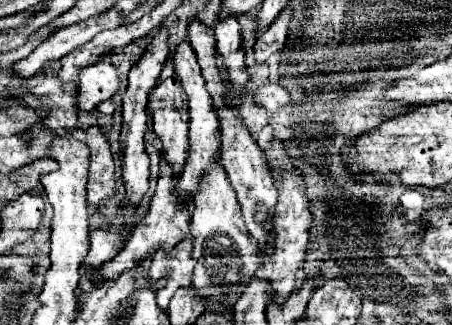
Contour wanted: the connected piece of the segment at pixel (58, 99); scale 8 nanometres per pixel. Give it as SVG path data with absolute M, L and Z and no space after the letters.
M58 61L46 63L44 71L48 71L48 75L46 75L44 83L42 83L42 85L38 85L38 87L34 87L34 89L30 89L30 93L26 93L26 95L30 95L30 97L32 97L32 99L28 101L28 105L32 105L32 107L50 105L50 107L52 107L52 111L50 111L50 115L48 115L46 119L42 119L42 123L44 123L44 125L48 125L48 127L52 127L56 133L66 135L66 131L74 129L76 127L76 123L78 123L78 109L76 109L76 85L74 85L74 83L64 83L64 81L60 81L60 79L58 79L58 71L56 71L58 67L60 67L60 63L58 63Z

